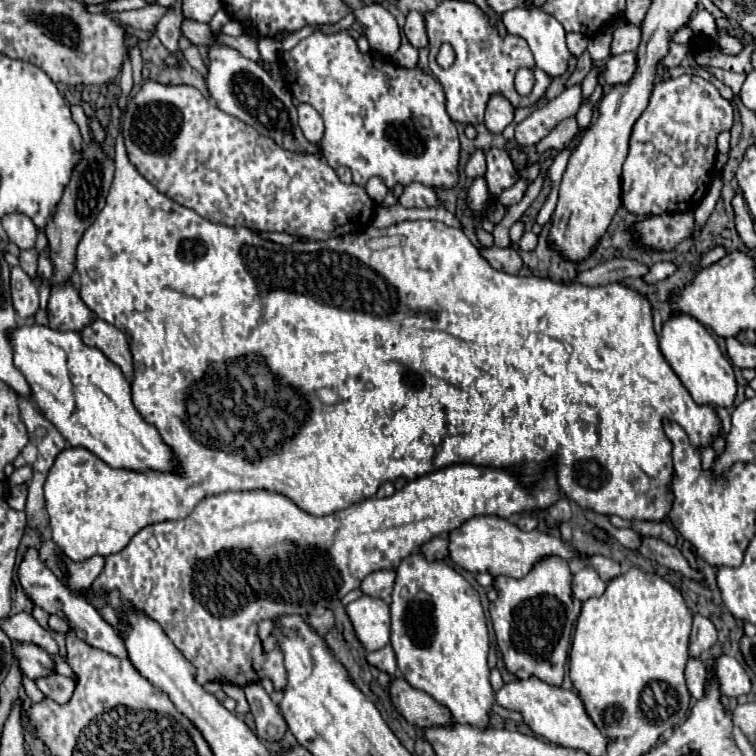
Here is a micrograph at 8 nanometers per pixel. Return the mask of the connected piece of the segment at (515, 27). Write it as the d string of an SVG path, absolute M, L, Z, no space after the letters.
M524 6L524 8L512 8L512 10L504 12L502 22L504 22L508 34L516 34L528 42L538 68L542 68L552 78L566 72L568 58L570 58L570 50L566 48L566 30L552 14L546 14L538 6Z

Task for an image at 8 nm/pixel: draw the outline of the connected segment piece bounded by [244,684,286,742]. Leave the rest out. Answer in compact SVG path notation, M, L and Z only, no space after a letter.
M248 684L244 688L250 710L256 718L256 734L264 740L282 740L286 732L286 722L278 710L278 706L270 700L266 690L260 684Z

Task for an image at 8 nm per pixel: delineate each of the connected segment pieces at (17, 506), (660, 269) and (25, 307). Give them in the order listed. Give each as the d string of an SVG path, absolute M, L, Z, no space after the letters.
M25 484L11 487L10 495L7 498L8 505L17 511L24 511L28 488Z
M658 262L658 264L654 264L654 266L648 270L648 274L642 276L642 280L644 280L646 284L654 284L654 282L664 280L664 278L668 278L670 274L674 274L674 270L676 270L676 266L674 266L672 262Z
M14 266L10 270L10 288L12 288L12 302L18 316L20 318L34 316L38 310L38 288L20 266Z

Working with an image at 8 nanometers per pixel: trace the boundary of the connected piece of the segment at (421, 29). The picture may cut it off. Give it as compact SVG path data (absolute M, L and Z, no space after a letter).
M410 12L406 16L406 24L404 24L404 34L408 38L408 42L414 48L426 48L428 46L428 36L426 36L426 26L424 26L424 16L420 12Z

